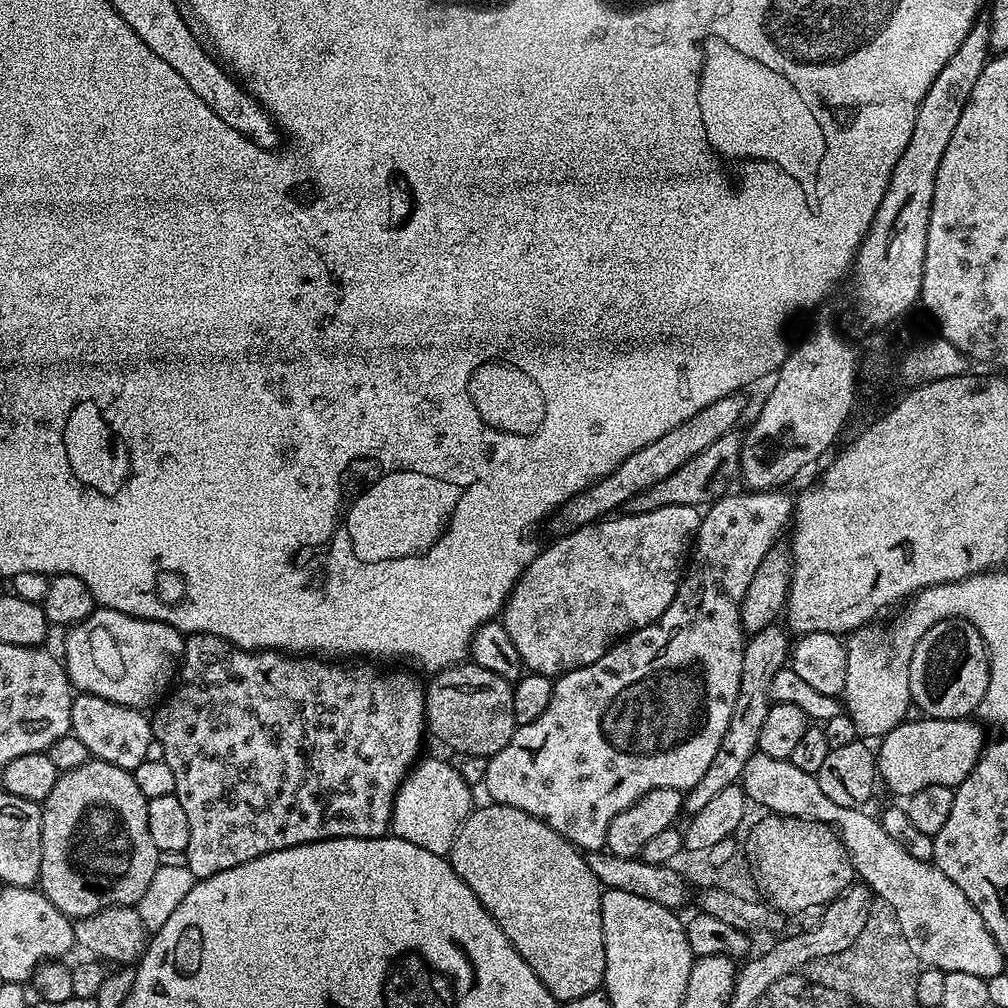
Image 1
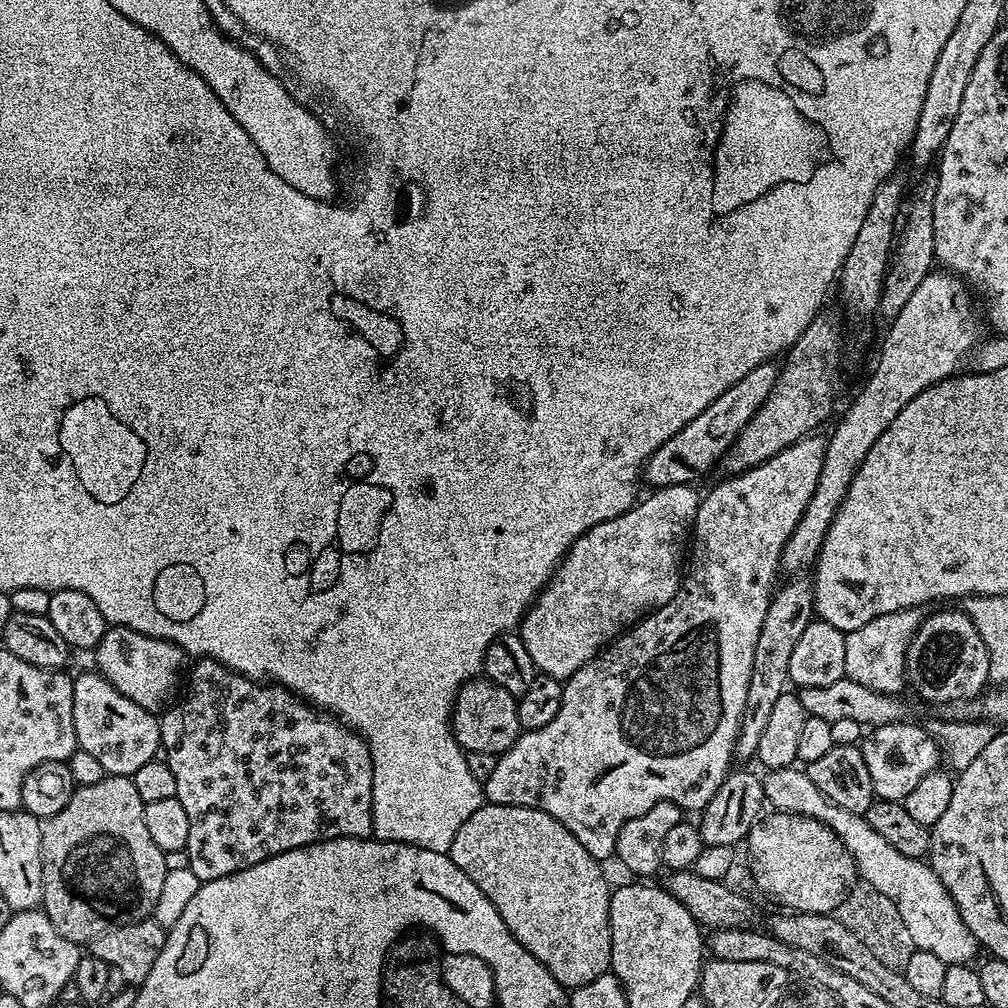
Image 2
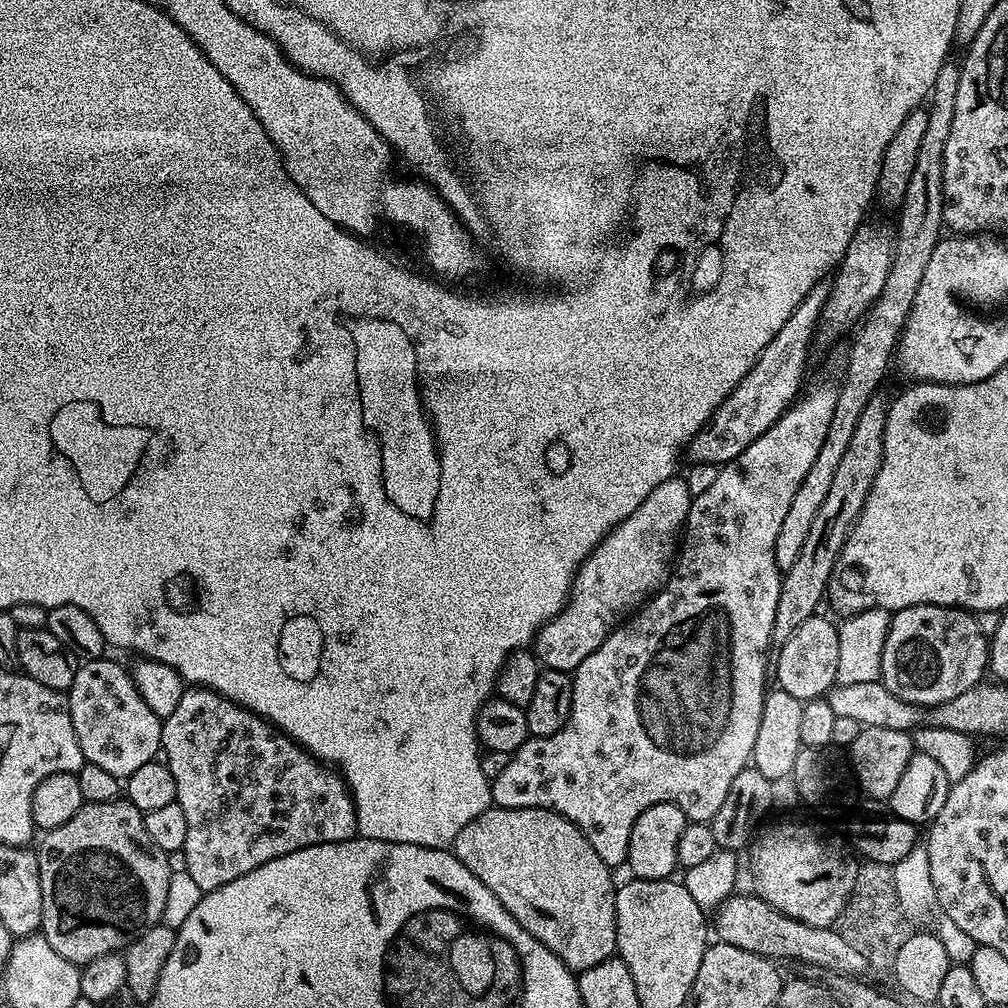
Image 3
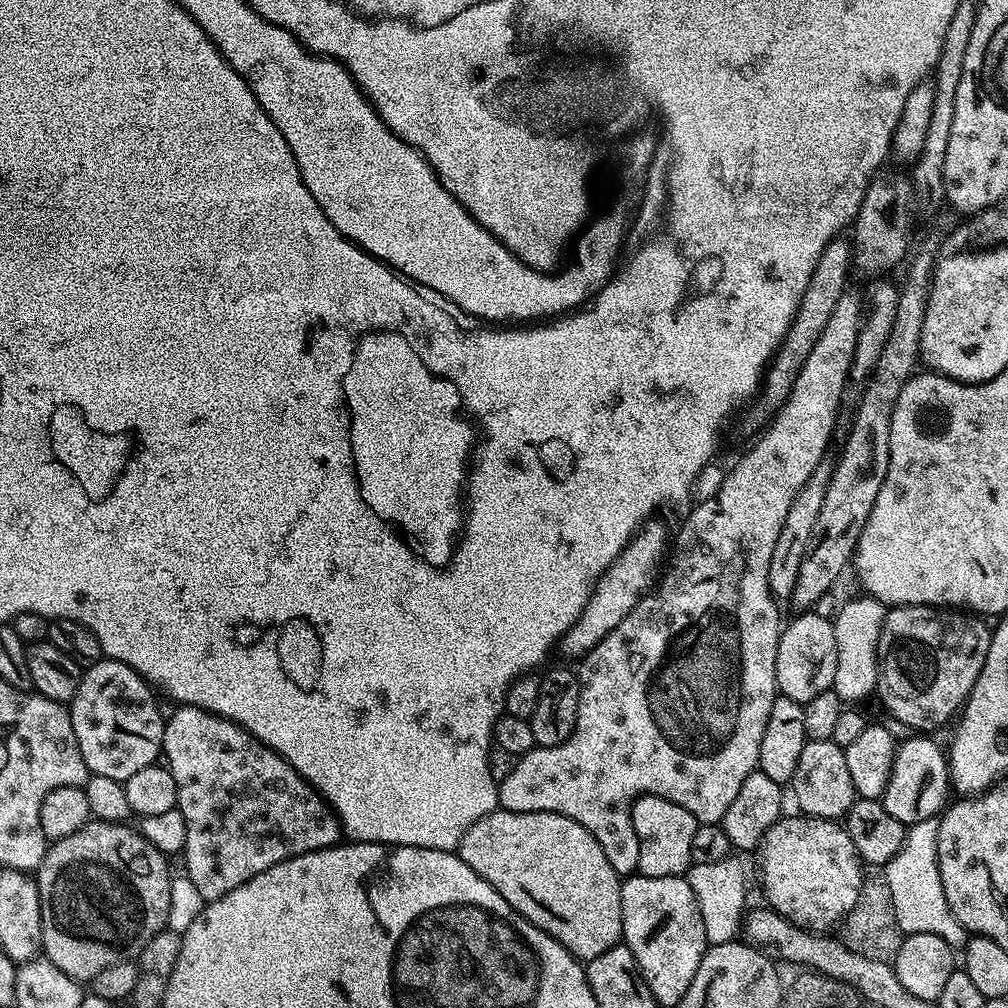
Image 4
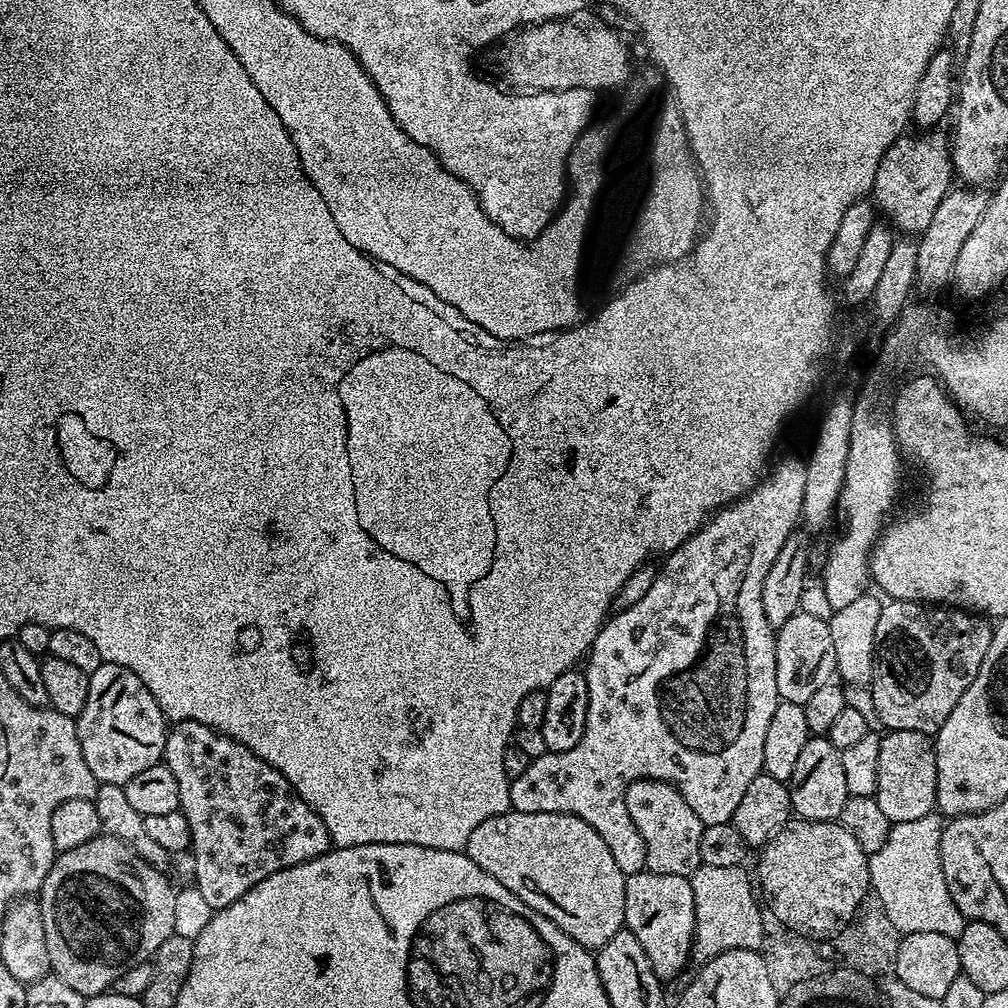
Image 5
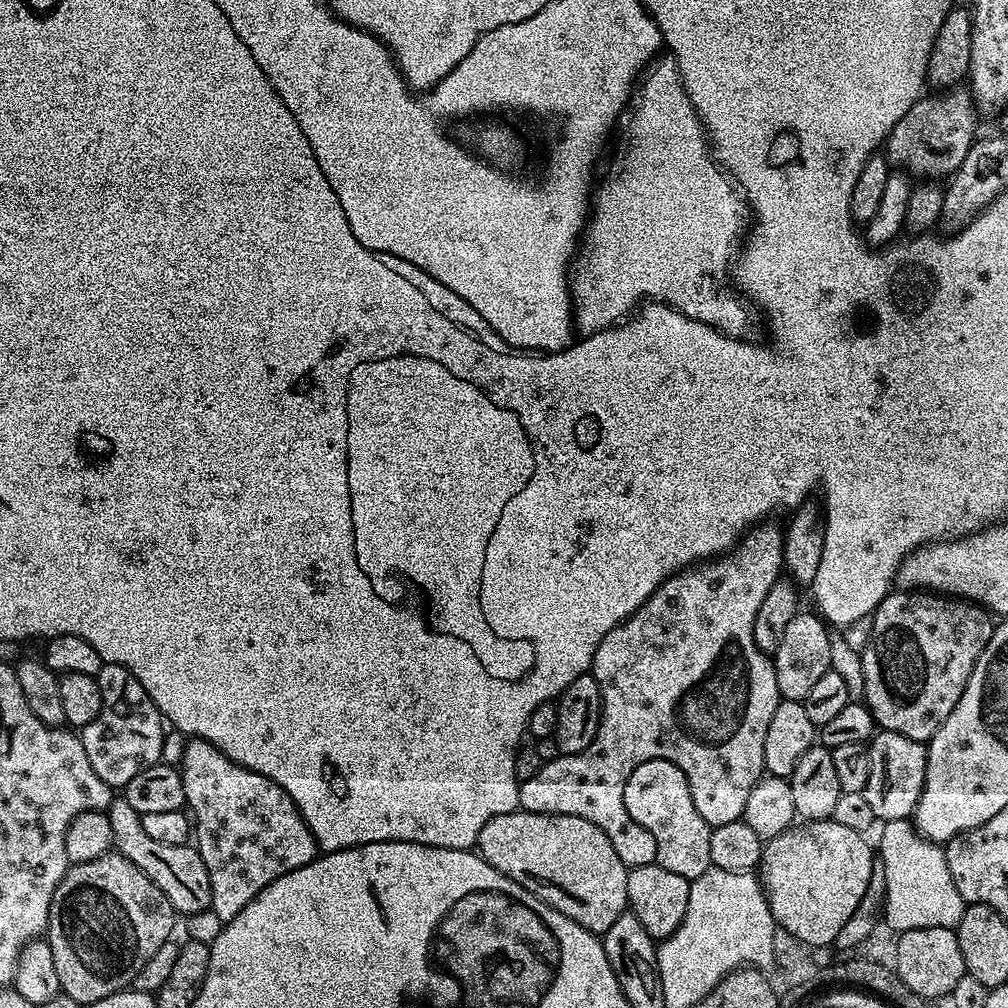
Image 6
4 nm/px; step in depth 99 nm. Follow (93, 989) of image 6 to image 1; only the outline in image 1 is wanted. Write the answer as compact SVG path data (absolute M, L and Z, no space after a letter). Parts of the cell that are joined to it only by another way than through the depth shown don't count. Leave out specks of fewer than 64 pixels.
M89 758L82 766L61 772L54 790L42 802L42 866L38 887L63 916L77 921L98 914L98 910L114 906L131 908L140 903L160 868L161 852L150 839L150 826L146 826L148 801L129 769L105 760Z

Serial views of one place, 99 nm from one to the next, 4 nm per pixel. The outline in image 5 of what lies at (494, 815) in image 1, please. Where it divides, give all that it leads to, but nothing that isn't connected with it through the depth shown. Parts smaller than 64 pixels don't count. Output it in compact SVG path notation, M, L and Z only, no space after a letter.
M509 810L486 818L486 822L470 834L466 854L479 868L486 870L490 878L498 878L514 898L526 902L530 910L538 910L538 914L550 918L554 926L561 928L583 948L598 950L625 927L626 877L622 870L618 870L618 862L614 862L610 846L602 842L602 834L598 834L594 826L582 822L582 818L561 812Z

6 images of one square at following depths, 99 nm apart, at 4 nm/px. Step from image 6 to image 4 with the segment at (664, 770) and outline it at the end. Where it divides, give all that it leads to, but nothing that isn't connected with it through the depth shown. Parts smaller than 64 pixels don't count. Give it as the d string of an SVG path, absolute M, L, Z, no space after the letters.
M647 794L632 802L632 825L638 834L638 866L636 872L650 878L684 876L692 867L690 845L694 843L694 830L698 826L694 814L678 802L670 802L661 796Z

